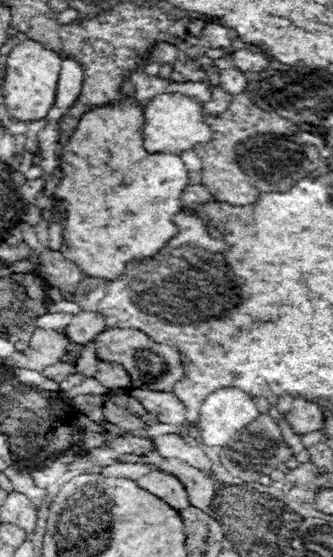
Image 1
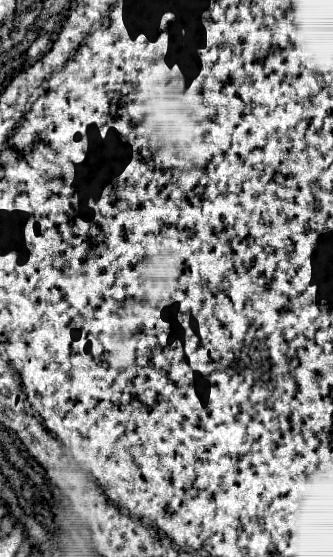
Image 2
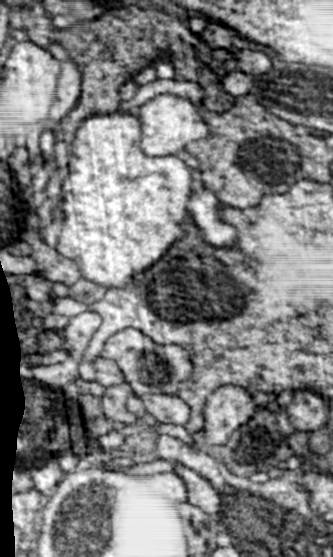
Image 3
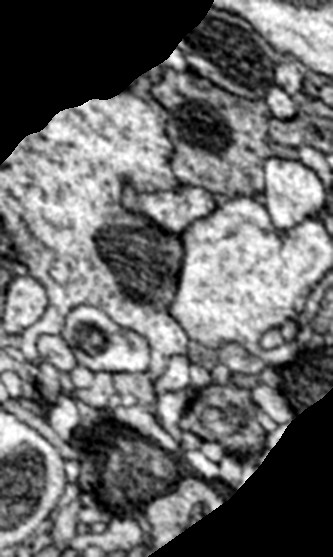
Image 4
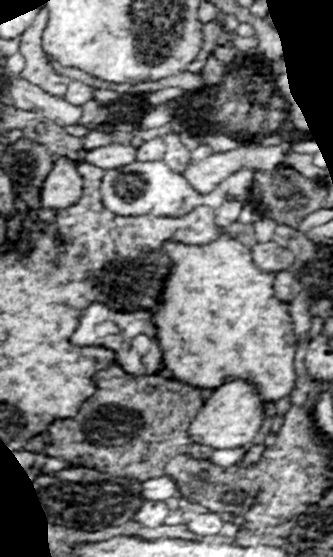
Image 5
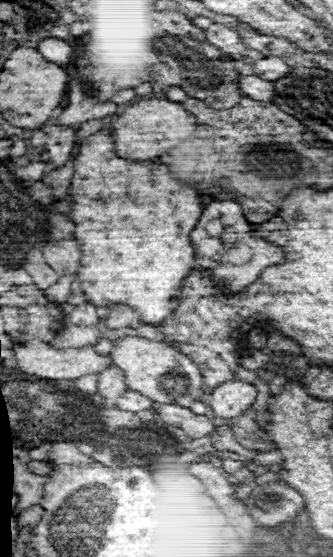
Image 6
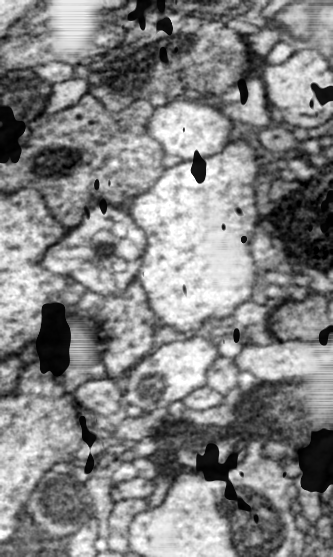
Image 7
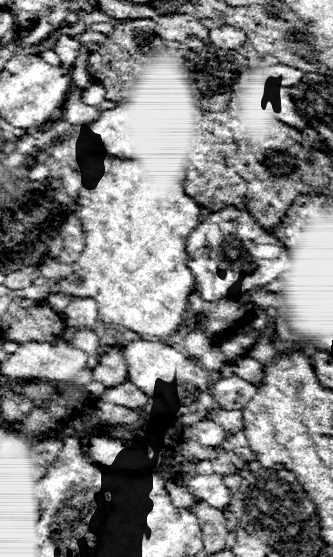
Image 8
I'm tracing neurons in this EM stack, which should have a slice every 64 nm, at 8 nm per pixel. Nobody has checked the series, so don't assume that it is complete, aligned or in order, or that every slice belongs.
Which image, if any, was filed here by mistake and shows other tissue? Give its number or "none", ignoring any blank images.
2

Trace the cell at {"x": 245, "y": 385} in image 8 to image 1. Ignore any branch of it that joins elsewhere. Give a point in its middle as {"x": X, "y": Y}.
{"x": 226, "y": 410}

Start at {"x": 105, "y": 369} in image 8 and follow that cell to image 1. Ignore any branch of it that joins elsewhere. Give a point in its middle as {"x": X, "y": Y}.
{"x": 115, "y": 405}

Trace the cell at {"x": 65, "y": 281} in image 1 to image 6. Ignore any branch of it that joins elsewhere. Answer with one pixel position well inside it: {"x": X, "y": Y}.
{"x": 62, "y": 256}

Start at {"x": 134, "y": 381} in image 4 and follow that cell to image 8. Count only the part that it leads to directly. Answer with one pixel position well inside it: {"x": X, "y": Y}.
{"x": 34, "y": 360}

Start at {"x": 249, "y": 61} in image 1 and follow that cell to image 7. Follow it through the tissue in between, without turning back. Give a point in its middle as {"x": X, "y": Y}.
{"x": 55, "y": 72}

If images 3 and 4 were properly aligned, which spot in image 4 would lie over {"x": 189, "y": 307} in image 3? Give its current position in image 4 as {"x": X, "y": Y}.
{"x": 129, "y": 276}

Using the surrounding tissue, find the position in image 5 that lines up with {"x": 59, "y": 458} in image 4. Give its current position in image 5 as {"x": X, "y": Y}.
{"x": 177, "y": 70}

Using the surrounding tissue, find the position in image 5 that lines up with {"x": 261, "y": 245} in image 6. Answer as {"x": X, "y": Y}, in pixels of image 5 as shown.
{"x": 91, "y": 344}

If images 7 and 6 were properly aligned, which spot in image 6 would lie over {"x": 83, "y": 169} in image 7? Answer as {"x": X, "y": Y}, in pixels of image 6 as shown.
{"x": 249, "y": 169}

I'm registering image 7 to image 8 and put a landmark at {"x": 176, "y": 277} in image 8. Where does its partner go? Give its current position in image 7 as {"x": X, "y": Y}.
{"x": 156, "y": 277}

